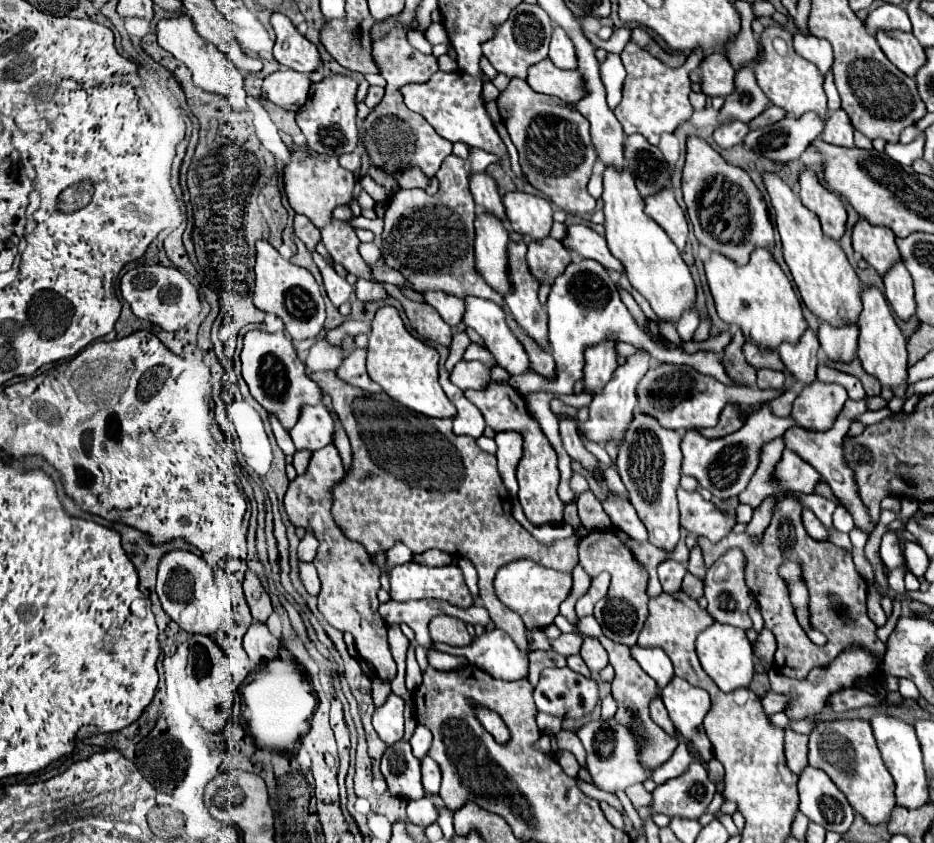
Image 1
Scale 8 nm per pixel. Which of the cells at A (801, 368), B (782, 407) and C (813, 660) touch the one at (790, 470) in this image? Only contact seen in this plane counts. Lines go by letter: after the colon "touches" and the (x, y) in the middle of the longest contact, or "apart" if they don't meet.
A: apart
B: apart
C: touches (780, 483)

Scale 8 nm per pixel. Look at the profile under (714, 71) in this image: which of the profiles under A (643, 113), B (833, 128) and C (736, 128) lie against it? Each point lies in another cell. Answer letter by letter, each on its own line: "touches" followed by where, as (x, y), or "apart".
A: touches (701, 61)
B: apart
C: apart

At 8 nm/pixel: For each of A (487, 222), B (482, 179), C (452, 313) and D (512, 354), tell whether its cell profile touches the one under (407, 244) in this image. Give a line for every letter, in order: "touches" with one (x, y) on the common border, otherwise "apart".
A: touches (474, 259)
B: touches (470, 191)
C: touches (444, 291)
D: touches (486, 299)

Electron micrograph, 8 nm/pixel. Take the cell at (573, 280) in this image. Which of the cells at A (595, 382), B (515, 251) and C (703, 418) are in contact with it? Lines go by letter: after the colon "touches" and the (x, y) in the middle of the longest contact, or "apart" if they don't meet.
A: touches (584, 358)
B: touches (547, 326)
C: touches (698, 372)

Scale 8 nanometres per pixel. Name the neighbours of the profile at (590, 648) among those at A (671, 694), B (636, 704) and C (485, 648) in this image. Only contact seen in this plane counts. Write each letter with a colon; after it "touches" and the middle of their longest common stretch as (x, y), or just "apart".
A: apart
B: touches (604, 649)
C: apart

